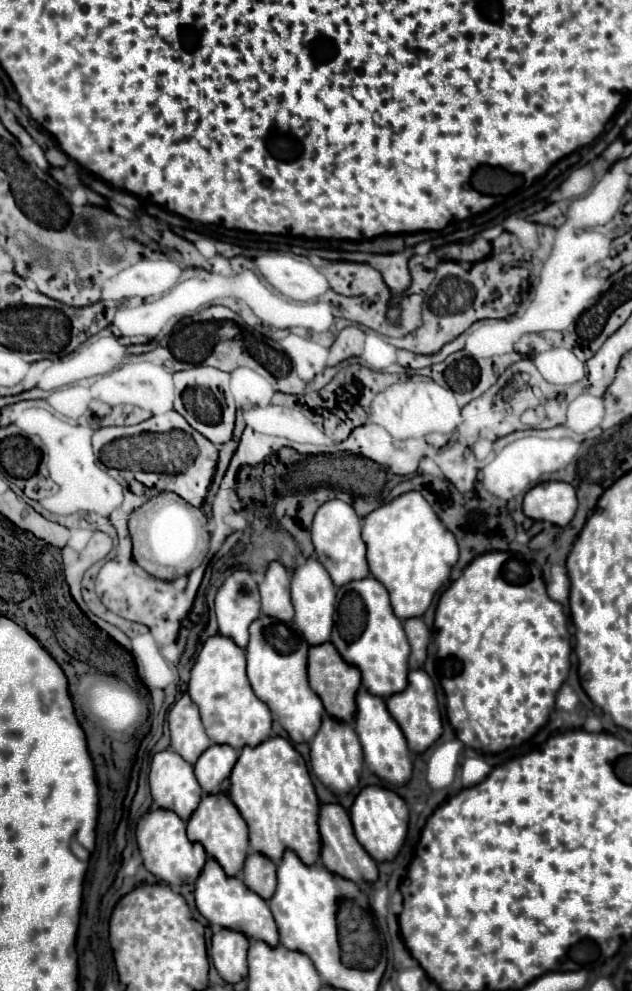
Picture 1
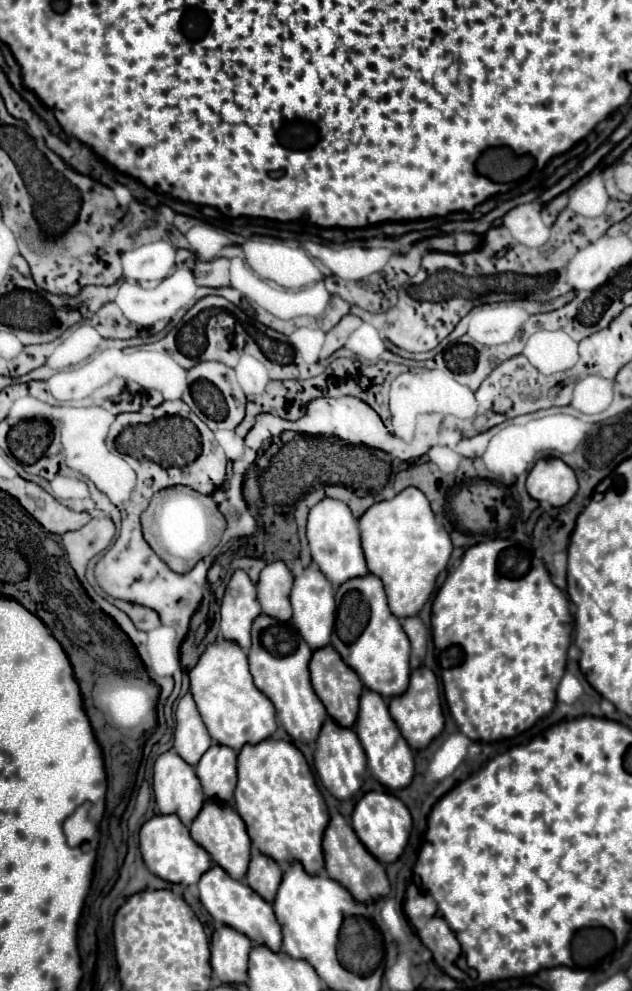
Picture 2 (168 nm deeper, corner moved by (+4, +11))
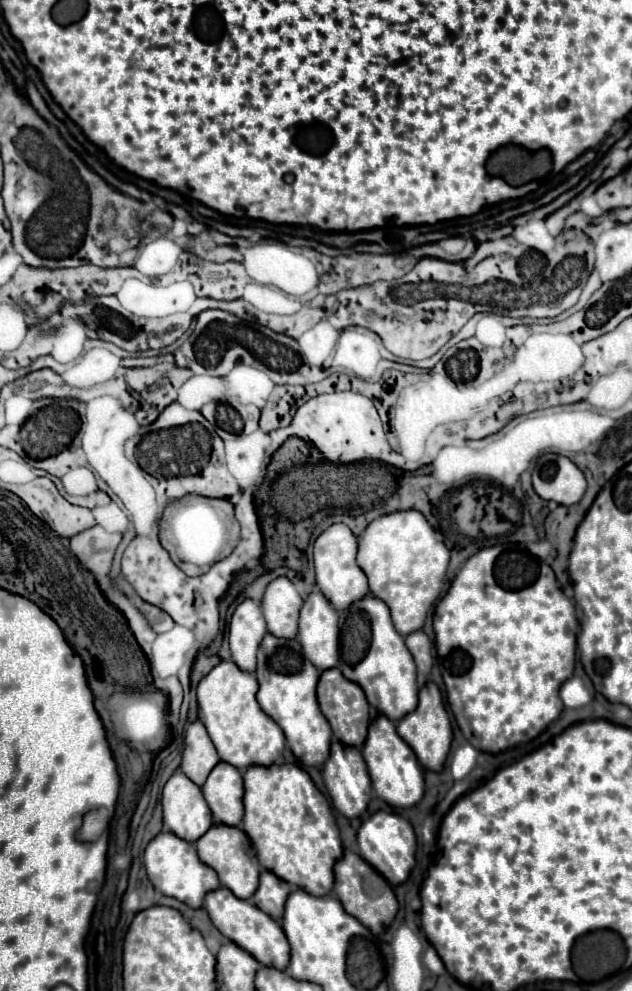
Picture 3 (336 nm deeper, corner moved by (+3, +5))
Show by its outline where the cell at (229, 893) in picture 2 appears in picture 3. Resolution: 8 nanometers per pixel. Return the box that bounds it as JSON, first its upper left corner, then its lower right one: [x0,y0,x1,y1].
[203,886,289,970]

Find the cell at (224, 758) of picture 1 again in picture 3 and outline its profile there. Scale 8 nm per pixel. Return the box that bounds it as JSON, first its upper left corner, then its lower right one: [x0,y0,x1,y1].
[201,762,243,826]

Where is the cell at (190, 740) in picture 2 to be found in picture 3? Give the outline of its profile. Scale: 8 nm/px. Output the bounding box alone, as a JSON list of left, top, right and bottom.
[181,720,219,786]

